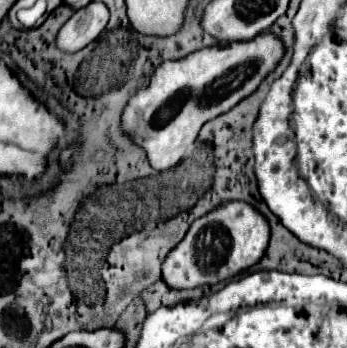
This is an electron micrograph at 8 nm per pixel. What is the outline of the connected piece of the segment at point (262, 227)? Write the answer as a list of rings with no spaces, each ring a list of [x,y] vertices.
[[[227,200],[191,224],[185,240],[175,246],[163,262],[163,280],[171,288],[195,288],[201,284],[217,284],[251,268],[261,260],[269,244],[269,224],[261,212],[241,200]]]

